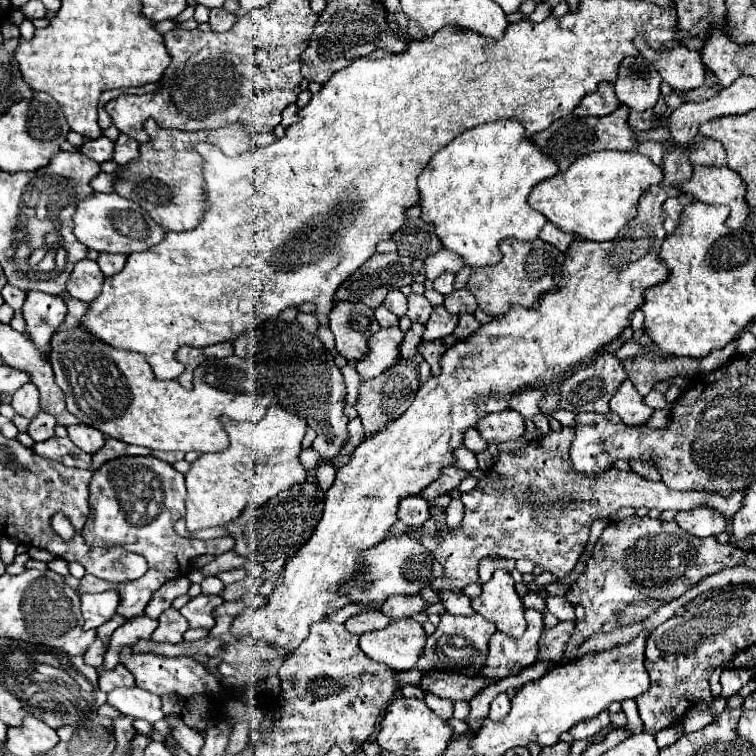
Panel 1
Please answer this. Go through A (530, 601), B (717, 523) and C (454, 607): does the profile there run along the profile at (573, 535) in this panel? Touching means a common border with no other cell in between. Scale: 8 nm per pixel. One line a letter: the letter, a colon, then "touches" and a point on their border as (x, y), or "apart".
A: apart
B: touches (707, 507)
C: touches (451, 589)

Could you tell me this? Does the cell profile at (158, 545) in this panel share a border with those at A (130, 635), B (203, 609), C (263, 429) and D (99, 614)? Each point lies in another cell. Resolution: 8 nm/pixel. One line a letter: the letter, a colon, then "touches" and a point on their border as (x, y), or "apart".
A: touches (134, 617)
B: apart
C: touches (185, 496)
D: touches (106, 591)

